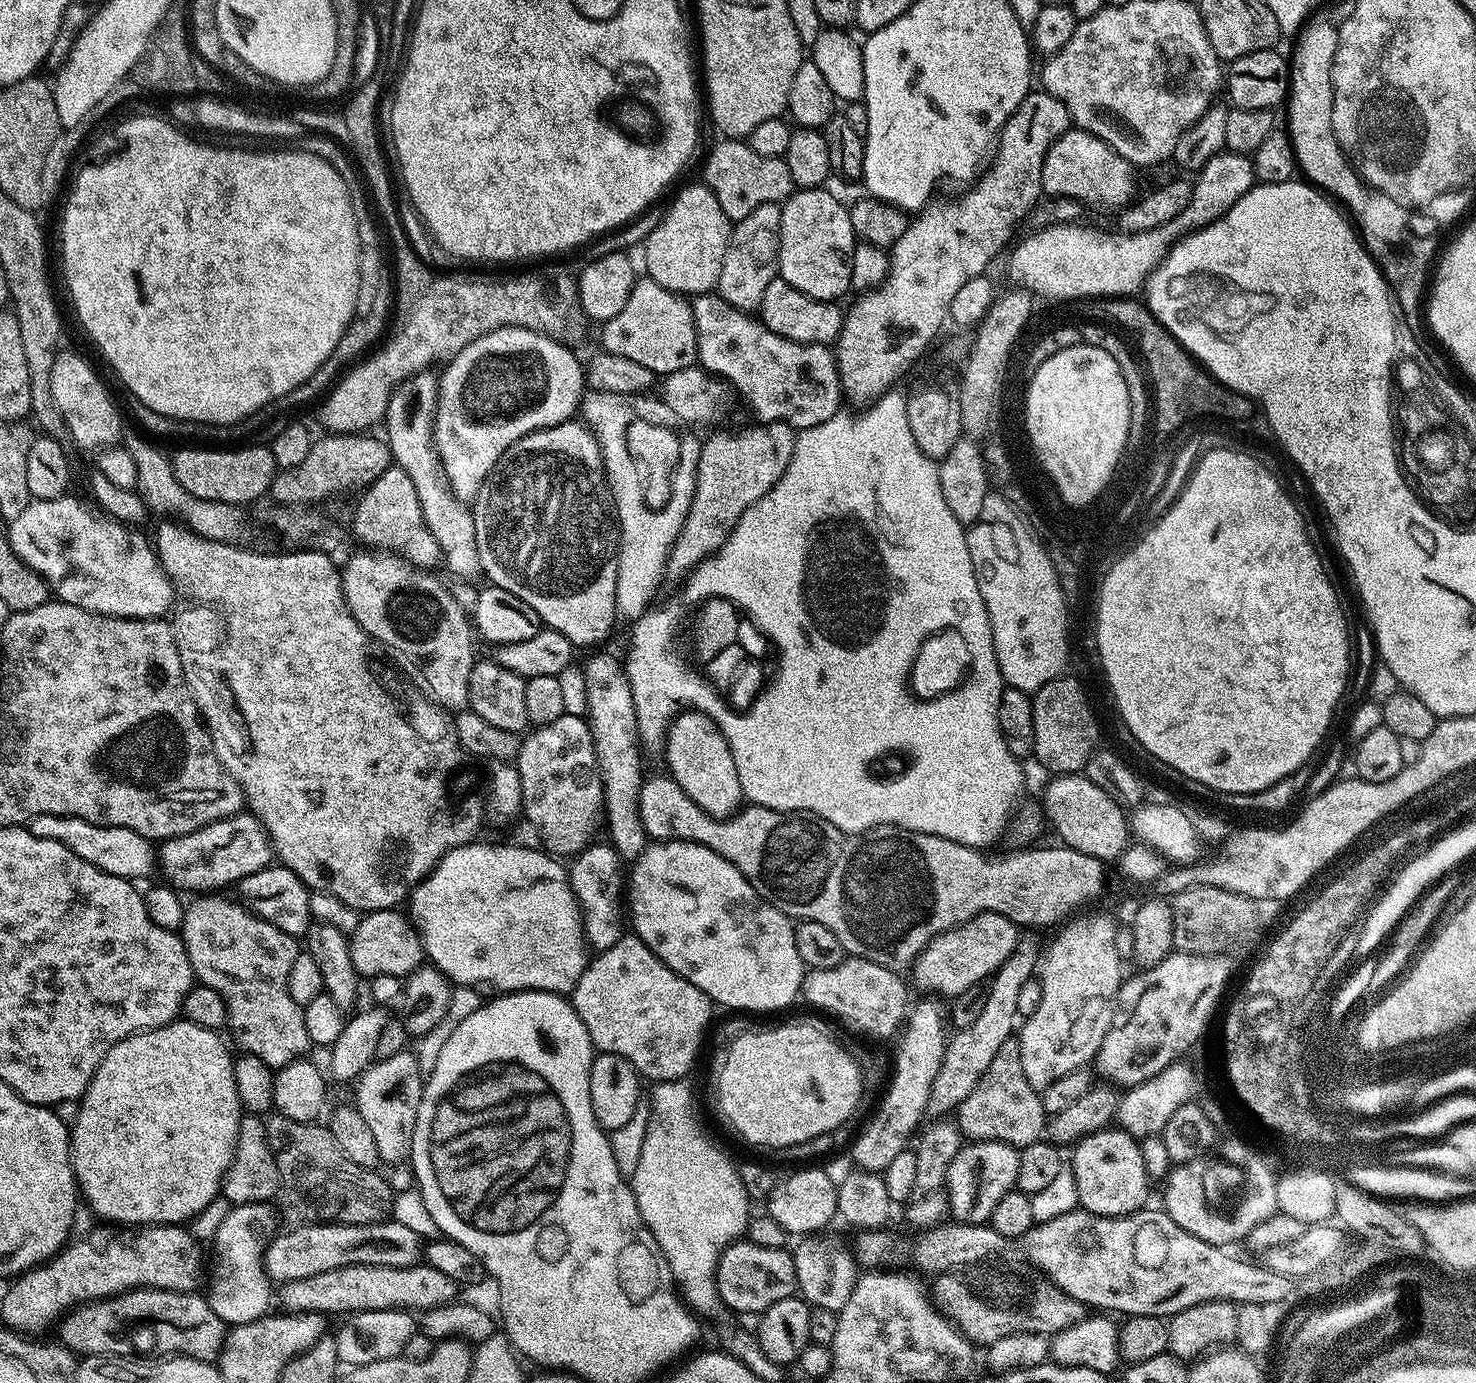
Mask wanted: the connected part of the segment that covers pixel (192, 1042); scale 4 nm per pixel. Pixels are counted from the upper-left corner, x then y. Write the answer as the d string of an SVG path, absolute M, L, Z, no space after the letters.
M177 1018L171 1024L163 1024L160 1028L149 1028L147 1032L136 1032L118 1042L106 1054L106 1058L98 1066L90 1086L84 1091L80 1100L78 1122L71 1125L70 1139L72 1142L72 1169L76 1175L78 1192L86 1199L87 1207L91 1208L101 1221L115 1222L120 1226L155 1226L157 1224L183 1225L197 1216L210 1202L221 1195L224 1183L224 1172L230 1166L232 1155L236 1149L238 1126L242 1109L238 1098L238 1086L234 1086L233 1053L228 1053L226 1045L220 1041L217 1033L208 1028L198 1026L186 1018Z

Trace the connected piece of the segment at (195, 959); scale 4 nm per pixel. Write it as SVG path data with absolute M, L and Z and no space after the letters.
M213 896L196 898L184 910L184 925L178 935L188 951L192 975L222 994L228 1011L227 1027L237 1028L241 1049L279 1070L310 1048L304 1009L290 998L288 989L290 966L298 951L297 937L253 916L241 903Z

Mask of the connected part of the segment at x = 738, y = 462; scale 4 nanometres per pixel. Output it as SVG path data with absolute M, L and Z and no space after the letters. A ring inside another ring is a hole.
M764 422L760 428L740 428L737 432L716 432L700 445L696 467L696 489L682 530L672 543L666 565L667 575L683 581L701 562L723 547L738 518L758 498L762 498L786 474L794 454L797 433L788 424Z

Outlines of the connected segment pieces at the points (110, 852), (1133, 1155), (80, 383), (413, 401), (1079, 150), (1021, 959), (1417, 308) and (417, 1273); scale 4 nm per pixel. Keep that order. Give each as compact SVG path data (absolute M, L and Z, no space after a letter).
M35 816L27 825L38 838L50 838L54 842L62 842L78 858L90 862L96 868L102 869L106 874L121 876L123 880L140 882L143 876L148 876L158 868L158 852L153 841L142 834L125 828L107 828L86 822L82 818L73 816Z
M1109 1126L1103 1132L1083 1136L1071 1152L1070 1171L1076 1183L1076 1199L1083 1211L1094 1216L1128 1216L1147 1205L1144 1203L1148 1200L1150 1177L1146 1166L1142 1166L1142 1150L1137 1137L1119 1127Z
M57 355L50 370L50 394L64 419L66 432L78 447L96 454L121 443L120 412L99 374L82 357Z
M432 370L418 372L397 384L388 399L388 409L382 421L382 428L388 431L386 443L392 452L395 467L406 470L406 474L410 474L410 482L414 482L418 502L422 502L422 518L426 518L426 526L438 542L443 567L448 567L456 576L468 576L471 572L481 571L478 544L474 538L474 518L471 507L454 494L436 449L436 399L440 396L440 385L437 373L433 372Z
M1069 130L1052 143L1044 158L1040 187L1049 197L1069 196L1085 205L1101 204L1119 210L1133 199L1136 184L1132 181L1133 165L1119 156L1102 138L1093 132Z
M1026 944L1019 945L1012 955L999 967L988 986L986 1007L971 1026L953 1031L944 1051L942 1066L938 1078L934 1080L932 1097L928 1099L928 1107L936 1114L948 1114L948 1111L959 1109L960 1103L978 1086L982 1074L990 1067L991 1059L998 1054L1002 1043L1011 1039L1015 1031L1018 1017L1017 1008L1019 991L1028 980L1033 979L1038 964L1038 958Z
M1334 24L1330 28L1301 28L1294 37L1296 45L1292 48L1292 56L1290 55L1290 95L1286 100L1286 128L1292 137L1299 171L1305 172L1309 176L1305 177L1317 189L1335 198L1346 209L1351 223L1358 229L1358 235L1364 241L1364 249L1379 266L1391 293L1397 296L1398 303L1405 312L1405 322L1416 330L1419 329L1419 324L1422 324L1422 301L1426 296L1430 269L1437 255L1436 244L1424 236L1415 236L1408 225L1409 213L1401 204L1394 202L1394 198L1386 198L1386 194L1365 184L1356 169L1349 164L1343 150L1336 145L1330 122L1334 66L1332 48L1338 50L1340 33L1339 27L1332 32L1336 26Z
M423 1262L411 1264L405 1268L391 1268L390 1266L342 1266L338 1270L326 1270L326 1274L314 1274L314 1278L298 1278L294 1282L283 1285L284 1302L288 1312L369 1312L370 1310L390 1310L398 1308L411 1310L416 1314L423 1314L431 1308L444 1307L457 1299L458 1286L446 1274L434 1270Z

